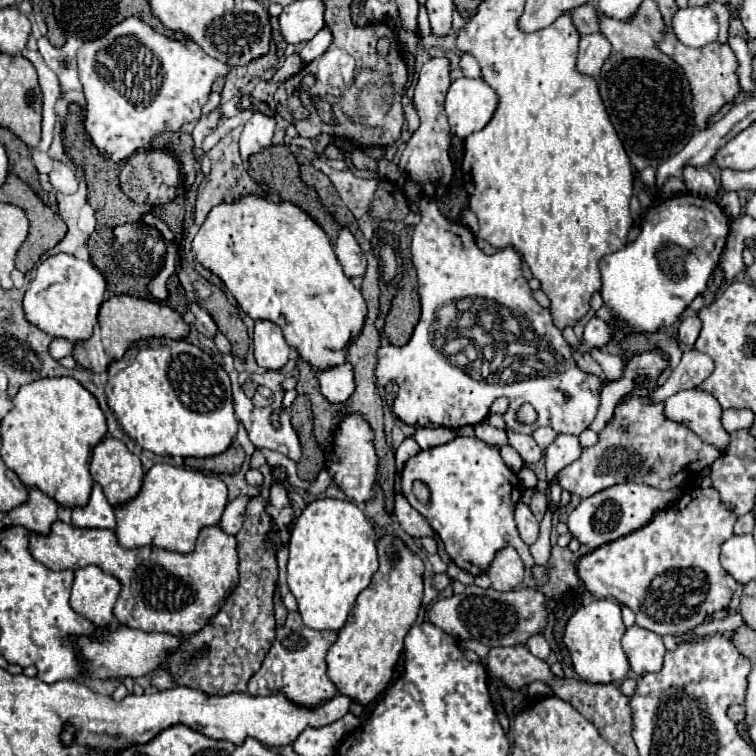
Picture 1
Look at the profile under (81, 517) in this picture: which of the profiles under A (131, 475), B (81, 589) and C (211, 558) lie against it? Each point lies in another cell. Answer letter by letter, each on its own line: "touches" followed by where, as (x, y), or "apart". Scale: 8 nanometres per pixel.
A: touches (104, 494)
B: apart
C: touches (91, 527)

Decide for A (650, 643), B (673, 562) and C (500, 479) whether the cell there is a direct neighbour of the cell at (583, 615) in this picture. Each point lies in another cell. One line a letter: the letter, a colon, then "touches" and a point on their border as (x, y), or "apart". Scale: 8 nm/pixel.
A: touches (623, 649)
B: touches (611, 598)
C: apart

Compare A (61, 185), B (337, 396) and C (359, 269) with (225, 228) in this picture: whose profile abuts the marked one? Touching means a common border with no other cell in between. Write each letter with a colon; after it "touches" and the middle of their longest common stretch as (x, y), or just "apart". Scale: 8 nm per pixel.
A: apart
B: touches (333, 365)
C: touches (339, 262)

